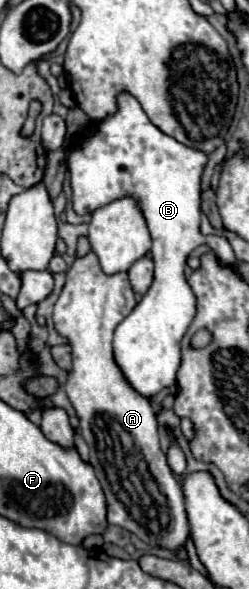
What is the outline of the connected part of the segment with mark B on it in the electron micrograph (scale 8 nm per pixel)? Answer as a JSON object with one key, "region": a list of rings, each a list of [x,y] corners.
{"region":[[[127,92],[117,96],[115,114],[97,122],[95,130],[77,140],[65,158],[71,178],[71,204],[77,214],[79,206],[101,208],[129,196],[139,204],[153,238],[155,280],[113,336],[115,364],[129,386],[143,398],[151,398],[175,384],[175,374],[181,366],[181,338],[195,316],[195,296],[183,270],[189,252],[213,240],[199,232],[199,196],[205,164],[205,152],[163,134]]]}

